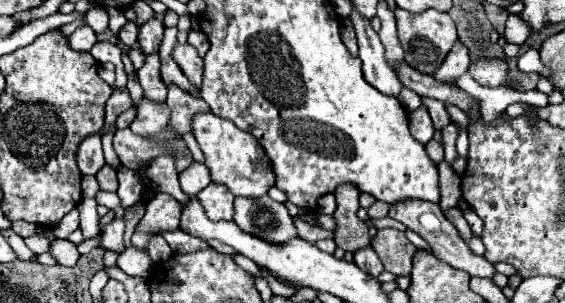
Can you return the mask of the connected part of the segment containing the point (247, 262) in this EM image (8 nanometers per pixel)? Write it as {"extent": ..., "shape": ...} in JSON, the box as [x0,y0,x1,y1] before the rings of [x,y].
{"extent":[231,255,262,277],"shape":[[[231,255],[231,259],[241,267],[241,269],[245,269],[247,273],[251,273],[252,276],[262,277],[261,273],[259,273],[259,267],[251,261],[251,259],[247,259],[247,257],[243,257],[243,255]]]}

